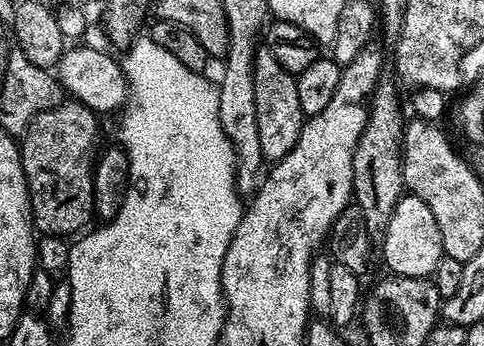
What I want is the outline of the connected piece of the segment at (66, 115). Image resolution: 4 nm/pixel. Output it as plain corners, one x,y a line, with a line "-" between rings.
70,98
64,99
63,103
55,108
30,117
28,124
31,125
23,136
23,148
18,149
18,154
27,179
27,193
31,199
31,219
40,233
67,238
70,237
70,232
82,233
92,223
90,220
95,216
93,169
97,159
95,143
99,140
99,120
100,117
91,109

